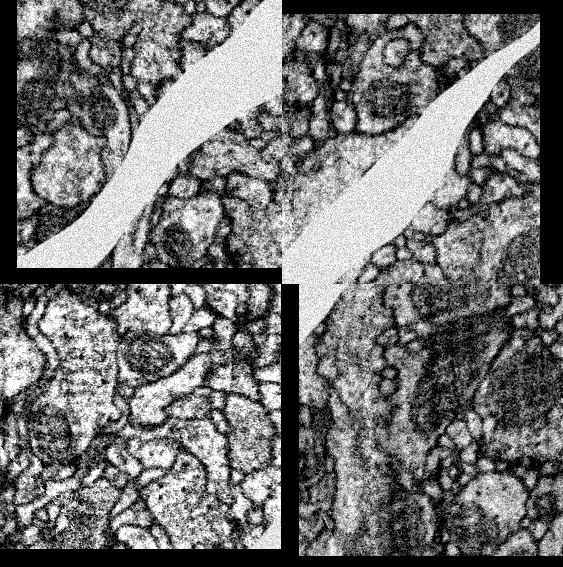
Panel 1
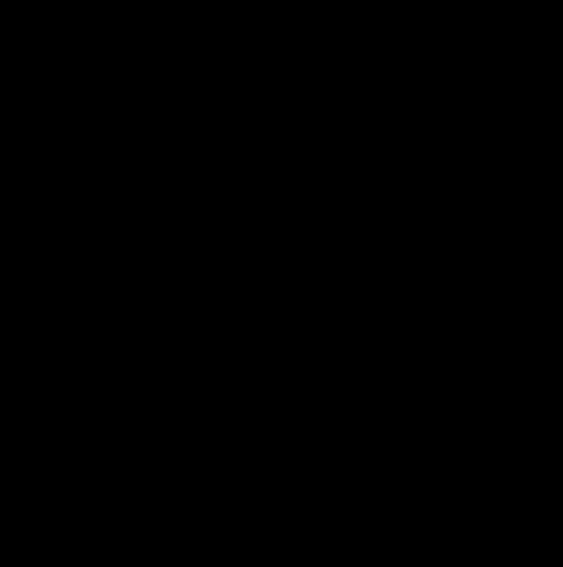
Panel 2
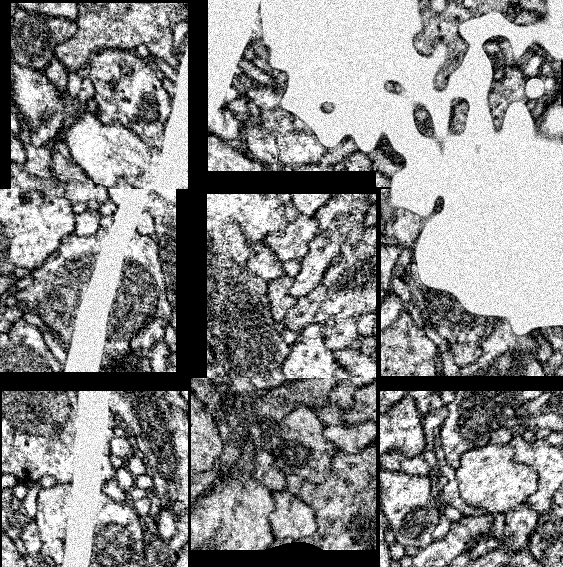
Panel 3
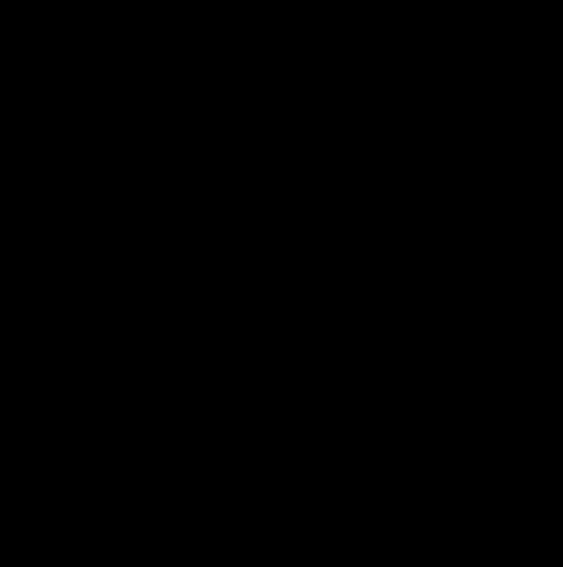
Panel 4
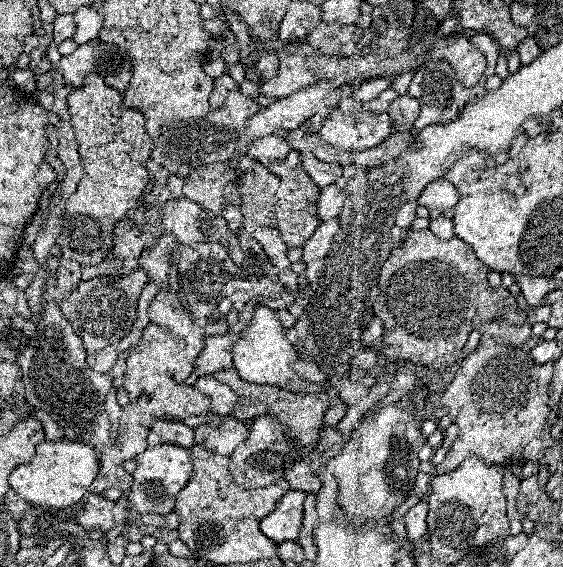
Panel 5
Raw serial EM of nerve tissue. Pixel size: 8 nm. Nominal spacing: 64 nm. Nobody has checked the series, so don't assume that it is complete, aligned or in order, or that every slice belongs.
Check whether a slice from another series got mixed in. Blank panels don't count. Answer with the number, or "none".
none

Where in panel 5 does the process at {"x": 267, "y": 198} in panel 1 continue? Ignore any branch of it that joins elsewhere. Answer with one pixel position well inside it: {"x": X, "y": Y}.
{"x": 222, "y": 440}

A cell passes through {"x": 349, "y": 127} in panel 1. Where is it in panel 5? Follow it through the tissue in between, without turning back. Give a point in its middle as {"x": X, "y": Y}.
{"x": 404, "y": 110}

